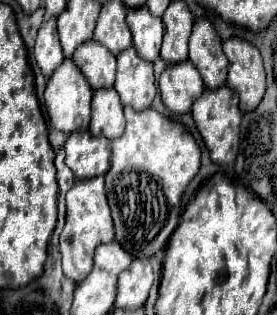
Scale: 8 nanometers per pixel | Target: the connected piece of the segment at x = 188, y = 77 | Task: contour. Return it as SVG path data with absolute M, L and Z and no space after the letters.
M192 62L172 64L160 76L160 94L164 106L172 114L188 114L192 110L192 102L204 92L204 82Z

